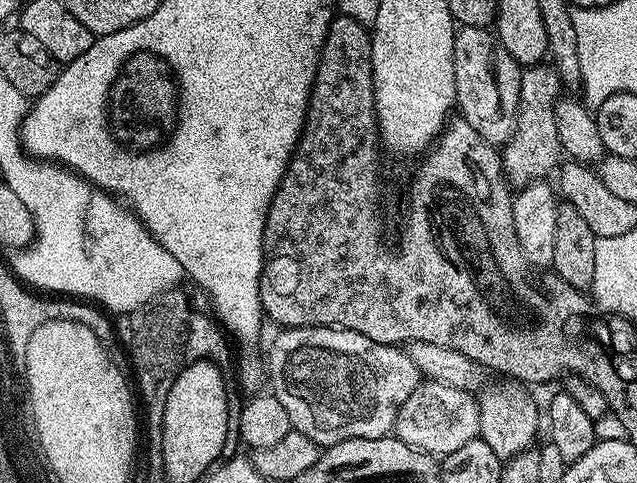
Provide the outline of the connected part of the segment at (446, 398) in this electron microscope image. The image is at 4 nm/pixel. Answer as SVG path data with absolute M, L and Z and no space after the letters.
M425 380L403 402L397 420L393 424L396 439L418 452L428 452L434 458L451 454L451 450L459 450L459 446L467 446L467 442L478 439L479 409L477 401L468 392L455 390L455 386L447 386L443 382Z

